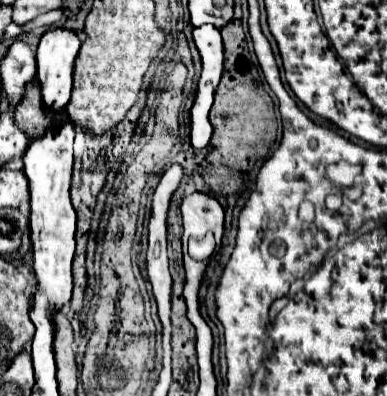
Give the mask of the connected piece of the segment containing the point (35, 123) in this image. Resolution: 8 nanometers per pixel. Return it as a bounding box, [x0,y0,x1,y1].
[16,81,60,137]

